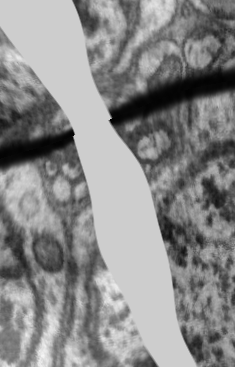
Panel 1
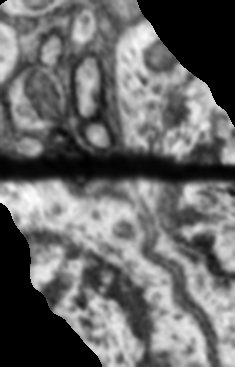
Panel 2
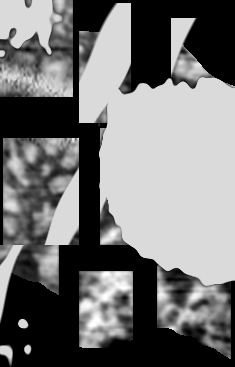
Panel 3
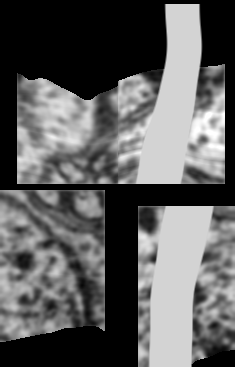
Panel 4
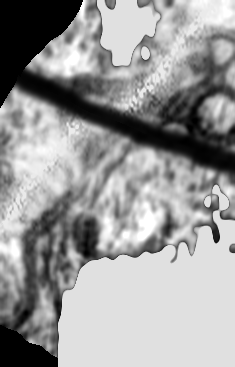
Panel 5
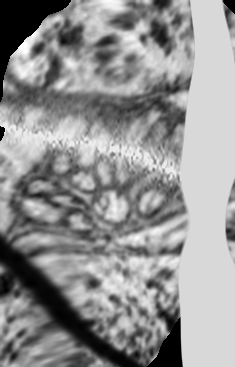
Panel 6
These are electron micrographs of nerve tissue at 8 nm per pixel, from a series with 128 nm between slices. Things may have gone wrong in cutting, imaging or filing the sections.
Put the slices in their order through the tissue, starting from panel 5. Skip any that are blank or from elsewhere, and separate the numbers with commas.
5, 6, 4, 2, 1, 3

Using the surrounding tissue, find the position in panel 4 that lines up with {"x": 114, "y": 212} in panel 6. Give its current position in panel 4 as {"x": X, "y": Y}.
{"x": 83, "y": 203}

